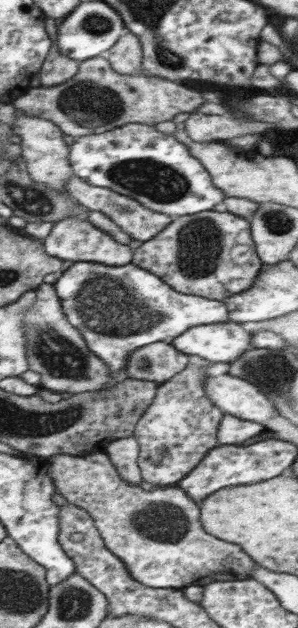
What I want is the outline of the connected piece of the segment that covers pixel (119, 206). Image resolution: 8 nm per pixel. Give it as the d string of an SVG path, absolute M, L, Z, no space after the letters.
M76 175L74 178L69 178L67 189L69 190L68 194L81 206L88 208L89 211L102 212L112 222L120 226L124 232L130 234L133 240L137 240L139 244L156 237L176 219L168 214L154 212L148 207L142 206L142 203L136 199L130 198L128 195L118 194L118 191L92 186L91 183L87 183L85 179L78 178Z

